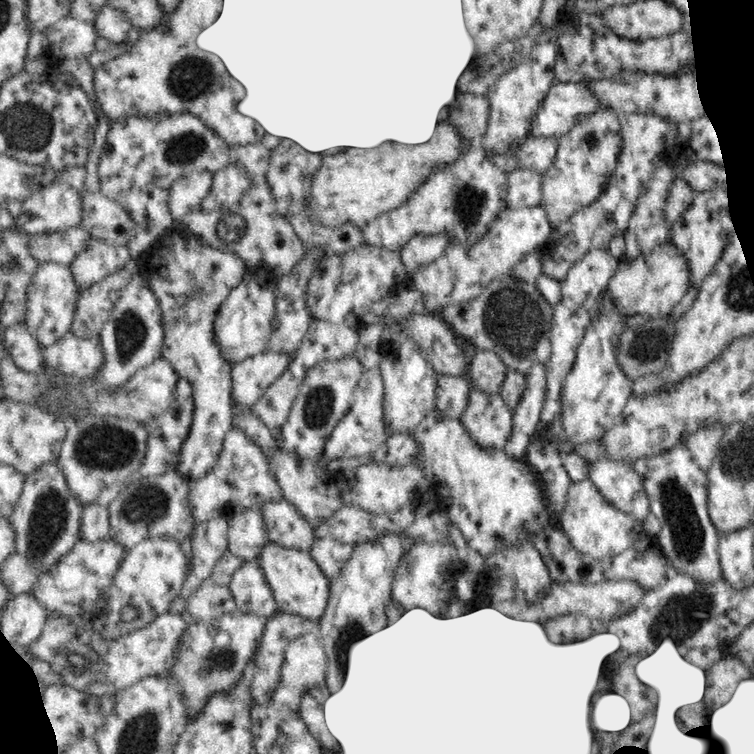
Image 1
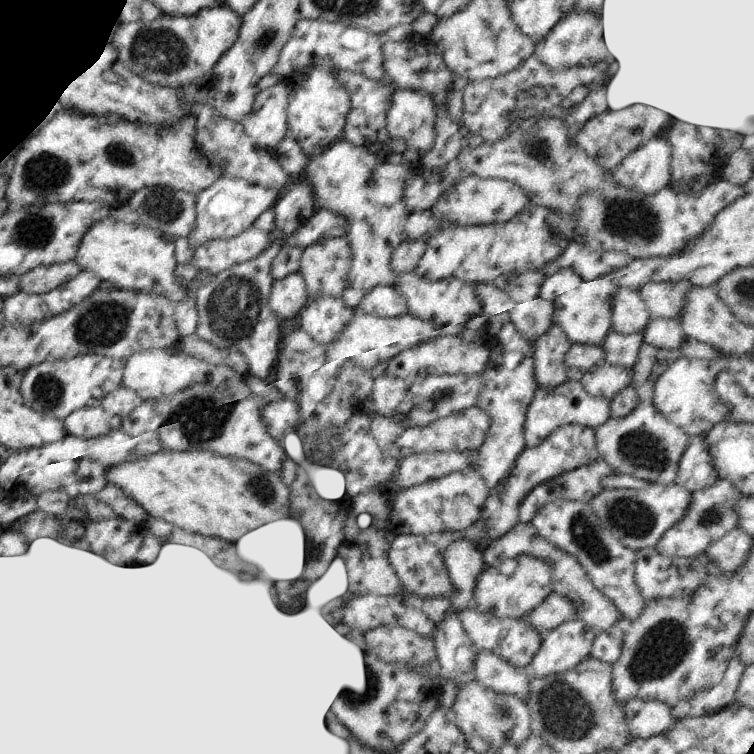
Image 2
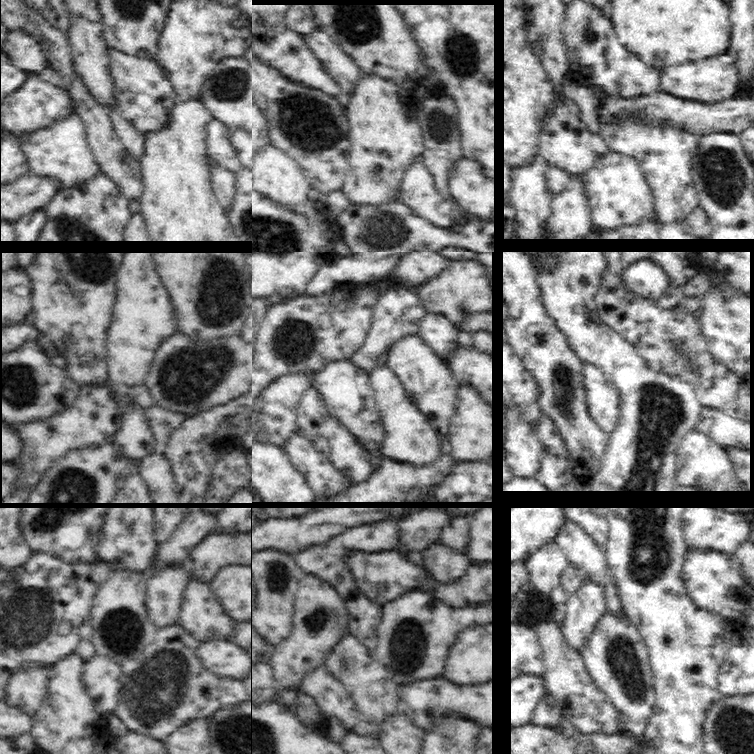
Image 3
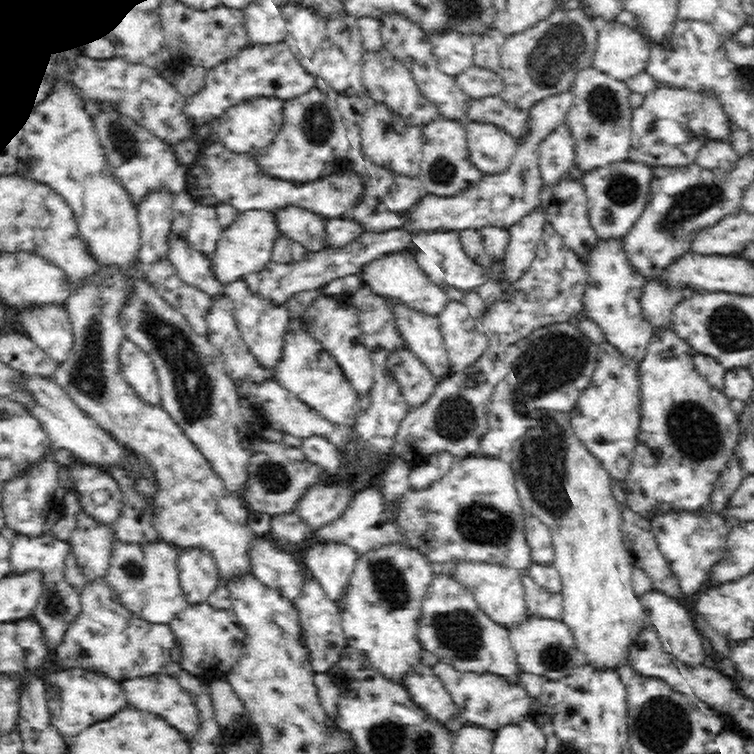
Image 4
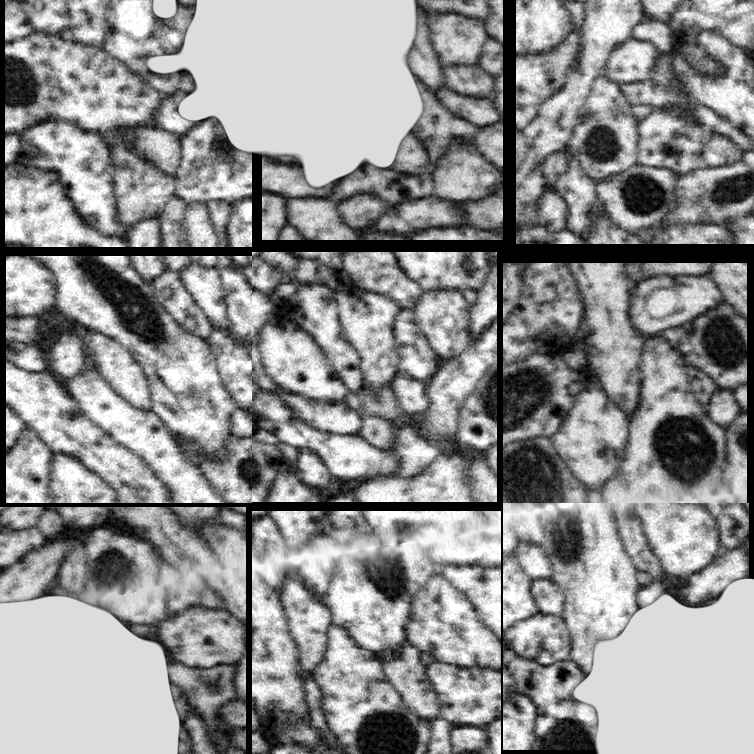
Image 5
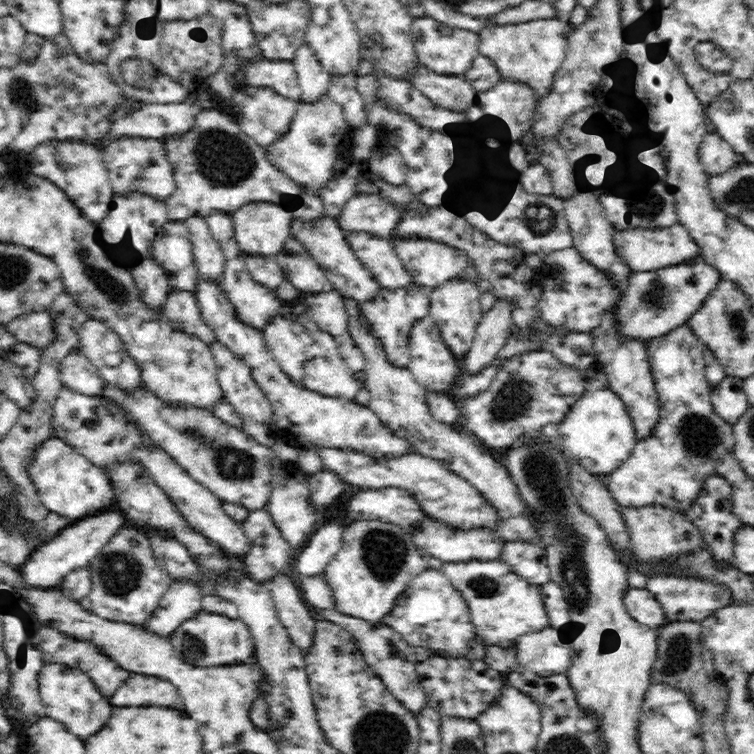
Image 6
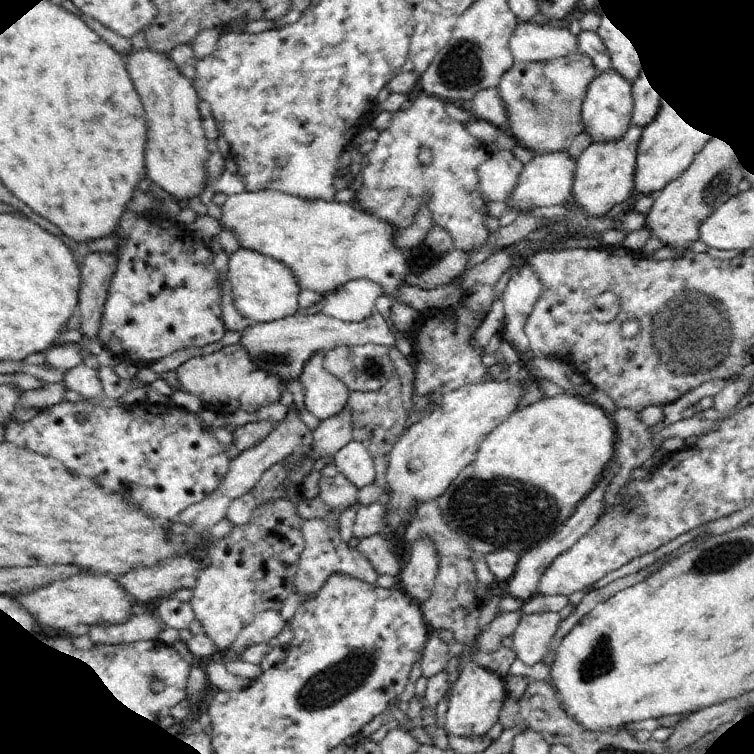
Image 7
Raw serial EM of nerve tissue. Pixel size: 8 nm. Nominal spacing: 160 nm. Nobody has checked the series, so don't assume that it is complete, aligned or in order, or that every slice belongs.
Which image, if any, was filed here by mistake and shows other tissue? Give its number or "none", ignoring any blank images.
7

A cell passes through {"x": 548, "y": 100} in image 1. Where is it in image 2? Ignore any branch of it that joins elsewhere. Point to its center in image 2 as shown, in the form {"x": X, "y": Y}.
{"x": 8, "y": 420}

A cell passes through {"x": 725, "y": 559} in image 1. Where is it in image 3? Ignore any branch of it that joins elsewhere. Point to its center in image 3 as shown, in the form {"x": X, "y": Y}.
{"x": 715, "y": 78}

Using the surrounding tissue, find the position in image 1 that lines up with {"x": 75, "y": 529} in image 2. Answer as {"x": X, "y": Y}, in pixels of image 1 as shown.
{"x": 484, "y": 44}

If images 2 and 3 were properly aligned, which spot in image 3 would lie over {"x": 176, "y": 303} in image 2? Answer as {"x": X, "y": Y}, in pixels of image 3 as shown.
{"x": 352, "y": 177}

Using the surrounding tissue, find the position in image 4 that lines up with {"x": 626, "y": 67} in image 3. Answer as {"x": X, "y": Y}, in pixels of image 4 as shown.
{"x": 162, "y": 703}

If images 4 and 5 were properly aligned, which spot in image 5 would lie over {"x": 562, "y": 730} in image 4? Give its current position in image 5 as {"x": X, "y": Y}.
{"x": 558, "y": 717}

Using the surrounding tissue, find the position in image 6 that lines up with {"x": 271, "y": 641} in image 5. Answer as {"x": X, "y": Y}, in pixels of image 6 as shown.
{"x": 268, "y": 635}

